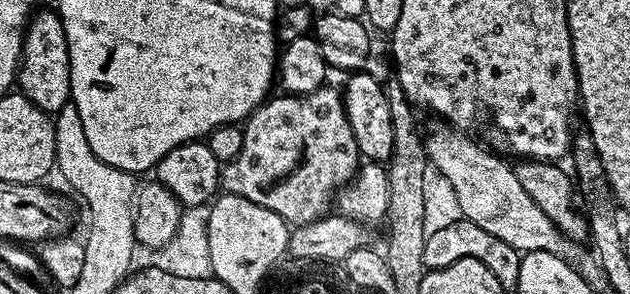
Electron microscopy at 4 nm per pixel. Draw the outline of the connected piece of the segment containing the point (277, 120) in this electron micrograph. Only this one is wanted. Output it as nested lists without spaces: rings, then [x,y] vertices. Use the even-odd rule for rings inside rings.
[[[325,84],[320,90],[314,90],[302,96],[282,96],[283,98],[268,97],[263,105],[258,106],[252,114],[249,115],[246,122],[242,123],[243,143],[241,152],[232,162],[226,163],[222,167],[219,175],[219,185],[226,193],[236,194],[245,200],[253,200],[253,204],[261,204],[261,208],[269,208],[269,212],[277,212],[277,216],[284,218],[288,224],[302,224],[304,222],[313,222],[318,218],[324,218],[327,214],[332,213],[333,203],[337,195],[348,182],[355,176],[355,171],[361,165],[361,155],[357,148],[357,140],[353,138],[353,128],[349,128],[349,116],[343,107],[343,96],[338,89],[334,90],[331,84]]]

